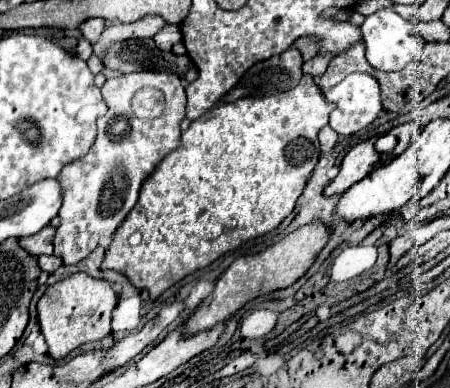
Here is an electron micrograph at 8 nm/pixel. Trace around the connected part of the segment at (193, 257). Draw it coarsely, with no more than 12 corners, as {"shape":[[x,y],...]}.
{"shape":[[215,104],[101,268],[155,300],[293,212],[335,104]]}

